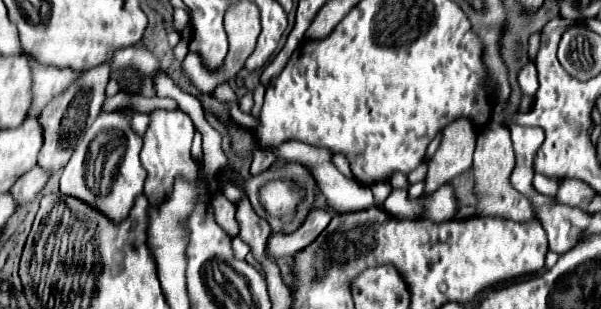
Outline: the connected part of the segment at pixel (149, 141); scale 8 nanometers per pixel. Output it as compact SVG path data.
M153 109L149 113L149 127L143 135L143 151L141 151L141 163L147 171L147 183L145 183L145 195L149 201L159 201L171 191L171 183L177 175L183 175L187 179L195 179L199 173L199 165L191 159L191 141L195 135L195 125L191 117L183 111L163 111Z

